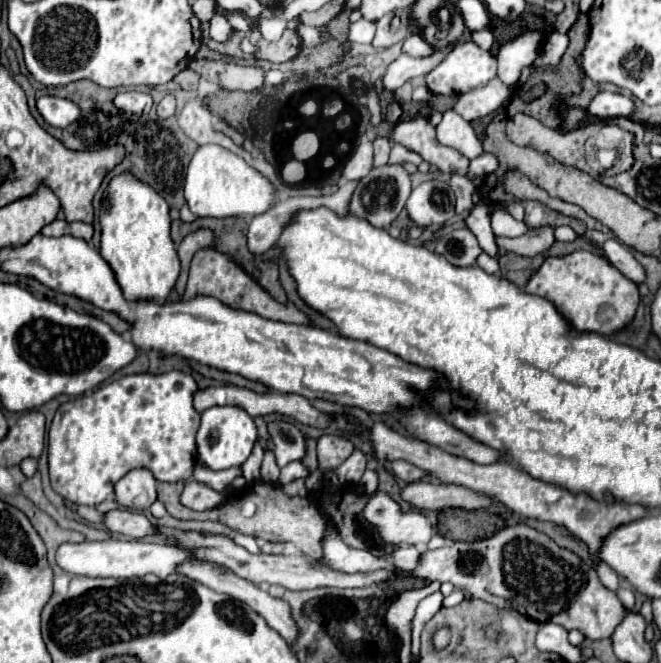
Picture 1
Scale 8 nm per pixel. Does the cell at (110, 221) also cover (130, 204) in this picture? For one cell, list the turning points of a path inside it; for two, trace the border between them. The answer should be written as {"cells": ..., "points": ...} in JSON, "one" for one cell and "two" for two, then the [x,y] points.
{"cells":"one","points":[[123,216]]}

